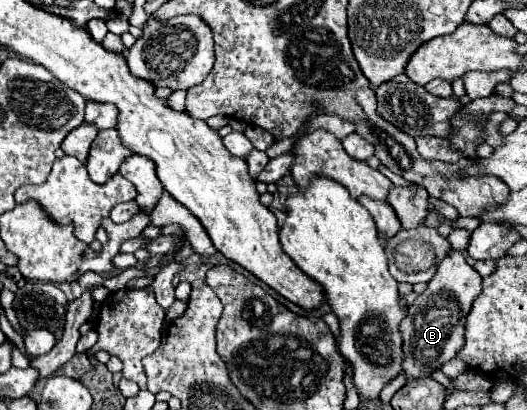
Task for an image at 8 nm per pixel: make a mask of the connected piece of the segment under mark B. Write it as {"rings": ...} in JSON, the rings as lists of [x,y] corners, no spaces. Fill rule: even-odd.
{"rings":[[[452,229],[446,237],[450,243],[450,251],[440,261],[436,275],[428,283],[428,289],[416,297],[414,305],[408,309],[408,317],[402,321],[402,337],[404,337],[404,373],[410,377],[430,375],[434,369],[442,367],[446,361],[456,357],[456,353],[464,345],[464,323],[466,315],[472,307],[472,301],[482,291],[480,273],[468,265],[464,251],[470,245],[468,229]]]}

